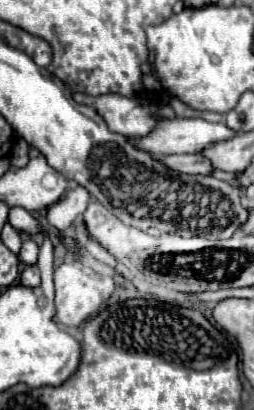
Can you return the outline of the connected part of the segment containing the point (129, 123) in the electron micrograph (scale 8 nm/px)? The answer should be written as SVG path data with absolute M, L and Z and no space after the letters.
M74 93L72 95L78 103L82 105L90 105L98 111L98 115L106 121L110 131L118 131L120 135L128 137L128 139L138 139L142 135L146 135L156 123L158 119L154 117L154 111L158 105L140 105L140 103L132 103L132 99L126 99L122 95L82 95L82 93Z

